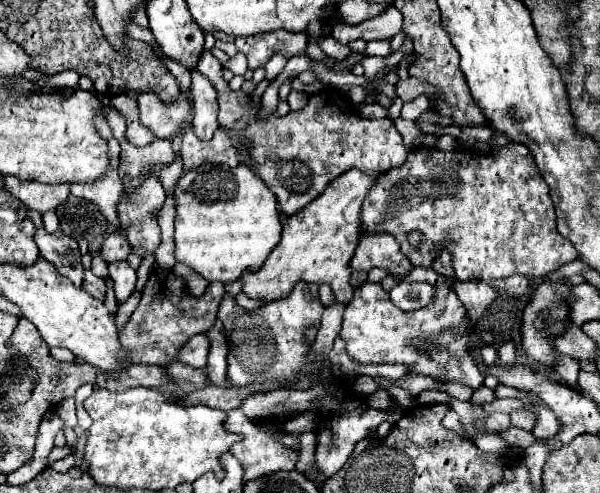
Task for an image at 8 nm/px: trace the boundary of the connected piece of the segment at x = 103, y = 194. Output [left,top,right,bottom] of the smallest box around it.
[70,115,122,231]

